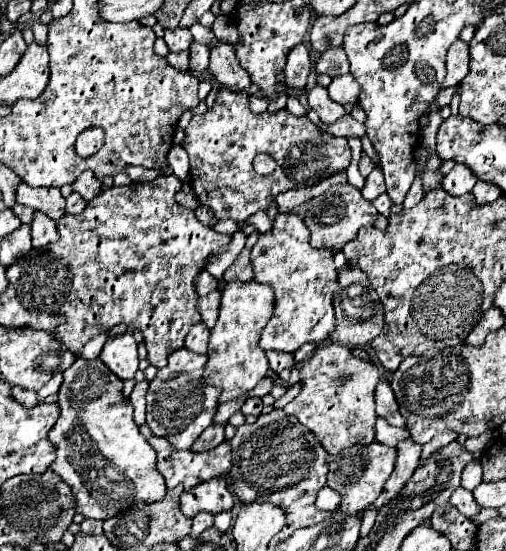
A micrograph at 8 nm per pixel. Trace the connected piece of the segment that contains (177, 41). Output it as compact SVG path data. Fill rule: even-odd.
M176 27L176 29L168 29L164 33L164 41L168 45L170 51L178 53L178 51L186 51L188 45L192 43L192 33L188 29L182 29L182 27Z

